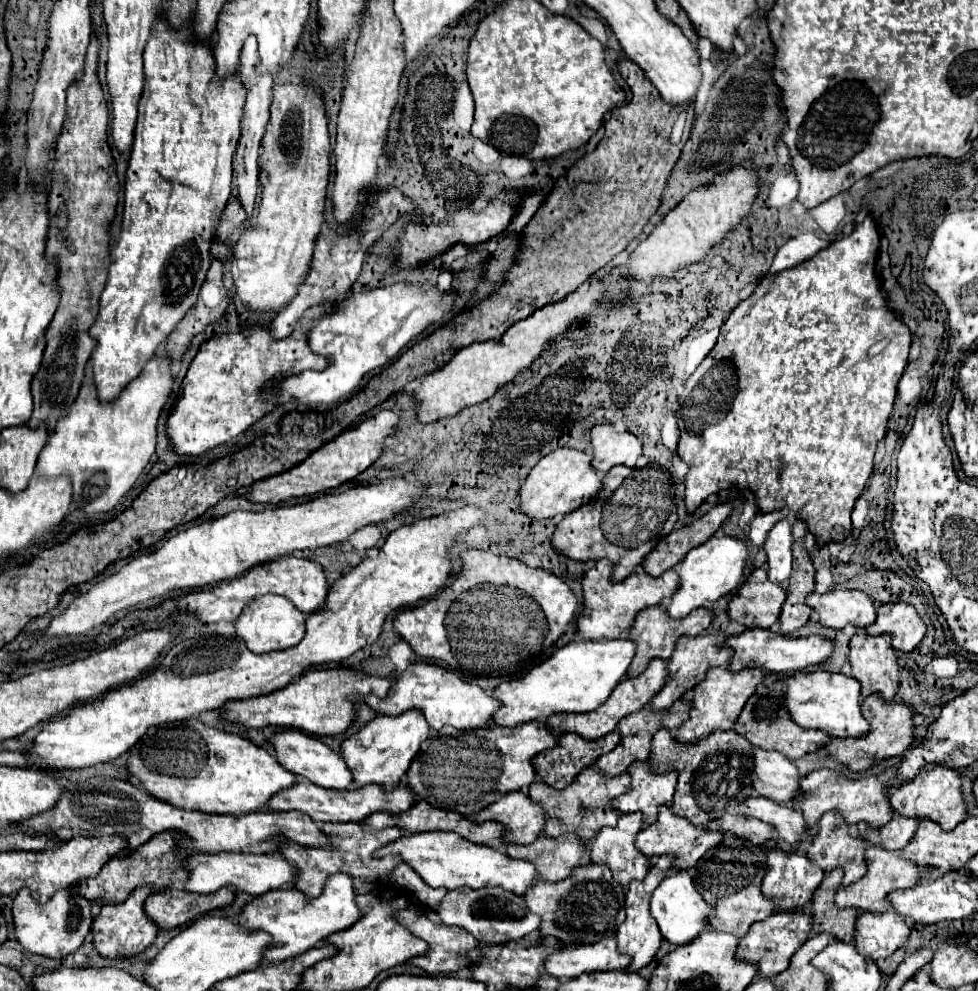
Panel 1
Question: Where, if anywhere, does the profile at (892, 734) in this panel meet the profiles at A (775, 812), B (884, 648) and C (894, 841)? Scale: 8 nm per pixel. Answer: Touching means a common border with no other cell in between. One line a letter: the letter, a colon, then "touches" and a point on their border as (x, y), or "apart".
A: apart
B: touches (879, 696)
C: apart

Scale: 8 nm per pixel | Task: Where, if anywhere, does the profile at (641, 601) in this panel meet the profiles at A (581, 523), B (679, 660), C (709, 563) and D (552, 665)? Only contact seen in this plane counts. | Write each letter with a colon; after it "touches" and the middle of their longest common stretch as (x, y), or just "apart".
A: touches (612, 568)
B: apart
C: touches (677, 585)
D: touches (601, 639)

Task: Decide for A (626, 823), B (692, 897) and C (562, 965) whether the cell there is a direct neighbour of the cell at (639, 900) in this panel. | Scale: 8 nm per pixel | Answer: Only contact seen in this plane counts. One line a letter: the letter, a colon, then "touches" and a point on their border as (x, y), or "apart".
A: touches (645, 875)
B: touches (650, 906)
C: touches (622, 953)

